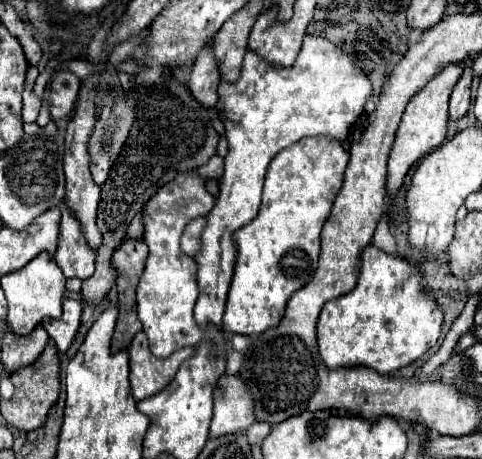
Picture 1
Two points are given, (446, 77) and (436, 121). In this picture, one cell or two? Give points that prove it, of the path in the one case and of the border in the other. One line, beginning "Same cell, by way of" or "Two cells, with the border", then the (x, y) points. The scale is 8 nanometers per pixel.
Same cell, by way of (435, 98)

